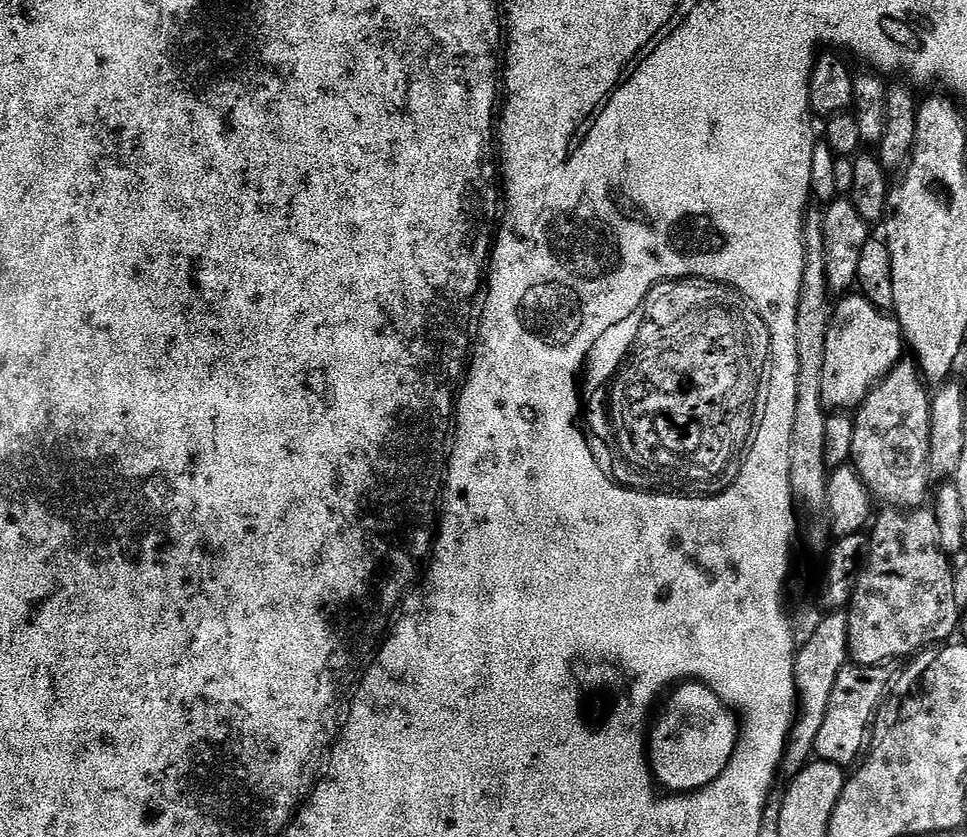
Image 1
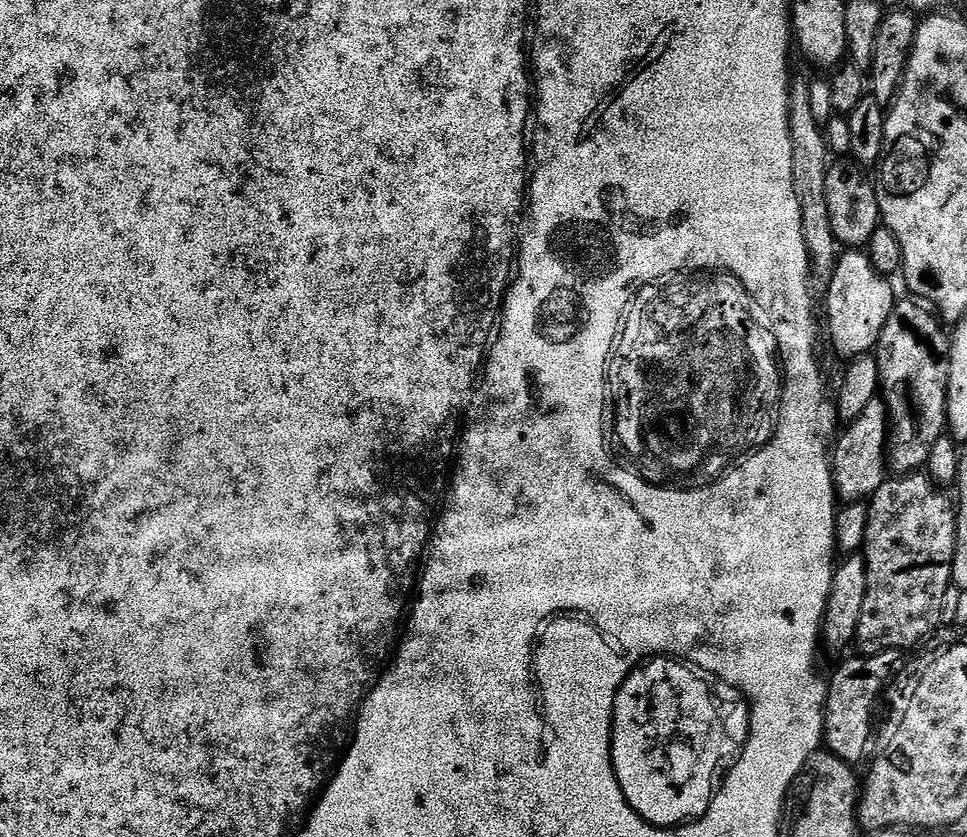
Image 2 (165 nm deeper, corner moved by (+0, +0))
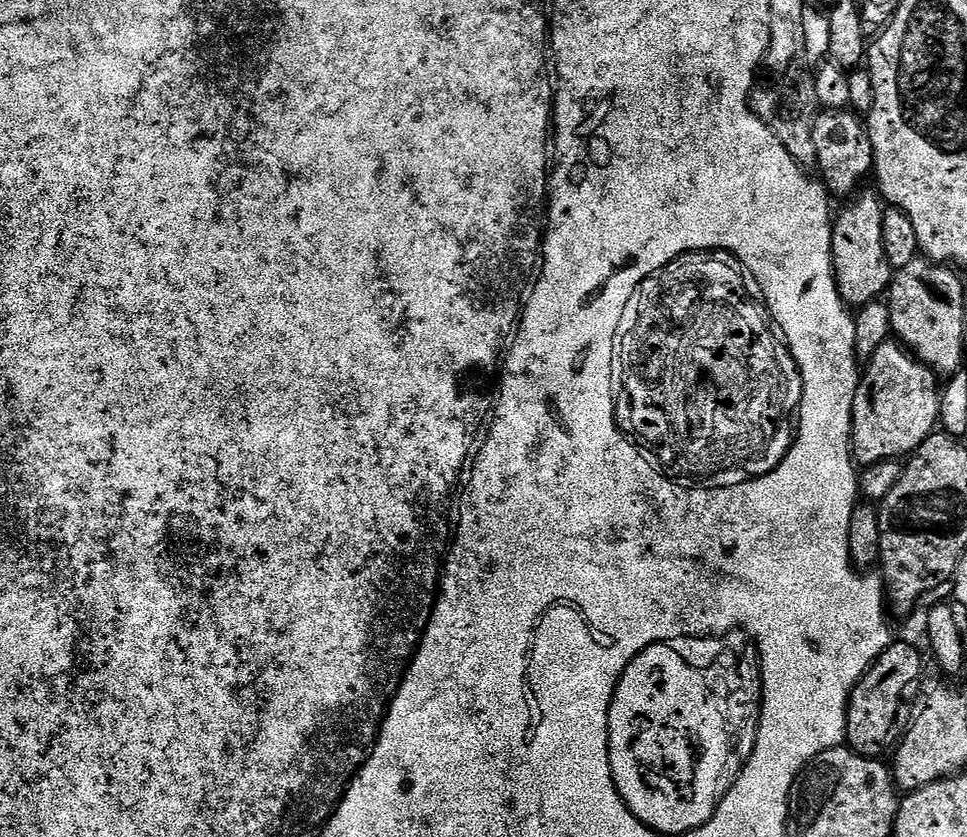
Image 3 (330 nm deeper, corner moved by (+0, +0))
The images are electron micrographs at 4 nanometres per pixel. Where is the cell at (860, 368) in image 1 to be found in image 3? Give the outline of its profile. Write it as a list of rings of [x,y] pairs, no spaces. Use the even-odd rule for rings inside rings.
[[[861,191],[851,197],[844,209],[837,211],[832,225],[832,269],[836,275],[836,285],[844,303],[853,309],[859,310],[872,300],[881,299],[887,293],[889,284],[892,283],[894,270],[888,264],[886,250],[882,247],[882,222],[884,221],[883,199],[875,191]]]

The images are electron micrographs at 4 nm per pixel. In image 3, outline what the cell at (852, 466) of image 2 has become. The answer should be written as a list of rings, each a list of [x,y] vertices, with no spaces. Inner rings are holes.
[[[889,342],[874,350],[863,369],[852,411],[852,454],[857,465],[867,466],[883,460],[911,457],[922,446],[922,442],[926,442],[926,438],[937,431],[941,389],[938,384],[936,388],[936,383],[937,377],[899,343]]]

